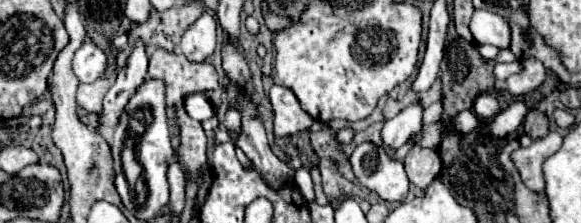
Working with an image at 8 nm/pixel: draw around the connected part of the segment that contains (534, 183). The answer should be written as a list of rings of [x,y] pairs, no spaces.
[[[551,130],[545,138],[533,140],[533,144],[529,148],[519,148],[517,152],[513,152],[515,166],[519,168],[519,174],[525,182],[525,186],[531,188],[533,192],[545,190],[543,162],[561,148],[561,142],[563,142],[563,138]]]

